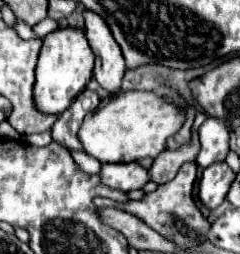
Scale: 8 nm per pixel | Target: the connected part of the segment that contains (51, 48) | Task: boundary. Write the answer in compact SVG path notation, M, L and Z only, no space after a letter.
M58 28L42 40L42 50L36 66L36 84L34 84L34 102L38 110L46 114L62 114L76 96L86 88L94 72L94 52L86 40L82 28Z

